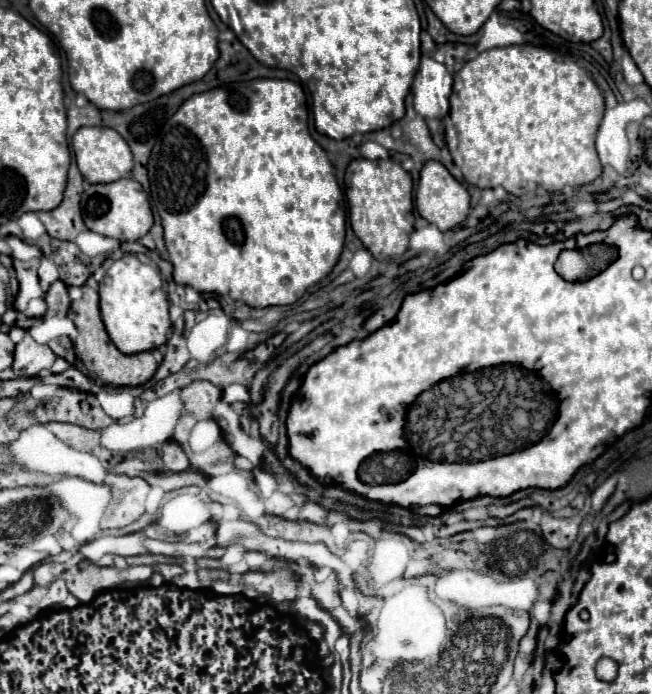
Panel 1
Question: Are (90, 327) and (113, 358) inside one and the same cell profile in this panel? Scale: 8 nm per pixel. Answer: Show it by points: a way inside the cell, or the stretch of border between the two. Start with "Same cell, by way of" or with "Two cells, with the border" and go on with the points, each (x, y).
Same cell, by way of (96, 348)

